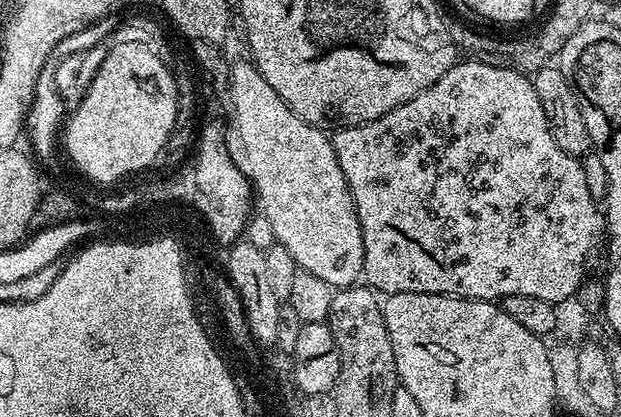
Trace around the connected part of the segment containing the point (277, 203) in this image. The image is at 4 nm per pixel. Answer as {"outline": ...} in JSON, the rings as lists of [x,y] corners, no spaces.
{"outline":[[[251,61],[233,64],[232,79],[226,83],[226,90],[234,96],[230,102],[230,114],[236,117],[236,134],[244,149],[242,162],[255,197],[260,197],[259,209],[270,220],[276,242],[284,246],[290,256],[294,256],[299,269],[314,272],[314,276],[326,280],[326,284],[333,288],[357,285],[364,272],[362,228],[358,224],[354,196],[346,184],[346,176],[342,176],[331,137],[321,127],[299,118],[284,103],[282,96],[278,96],[278,92],[266,84]]]}

